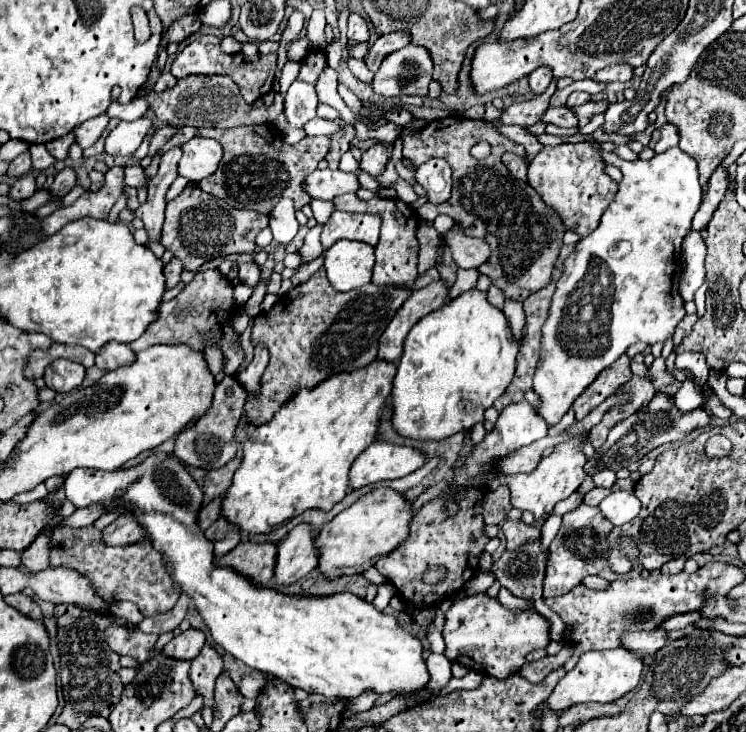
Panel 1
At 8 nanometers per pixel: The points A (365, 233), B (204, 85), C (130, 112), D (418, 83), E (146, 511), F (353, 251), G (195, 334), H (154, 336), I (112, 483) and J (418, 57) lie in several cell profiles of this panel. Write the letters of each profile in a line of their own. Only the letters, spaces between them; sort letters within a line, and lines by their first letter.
A
B
C
D J
E I
F
G H

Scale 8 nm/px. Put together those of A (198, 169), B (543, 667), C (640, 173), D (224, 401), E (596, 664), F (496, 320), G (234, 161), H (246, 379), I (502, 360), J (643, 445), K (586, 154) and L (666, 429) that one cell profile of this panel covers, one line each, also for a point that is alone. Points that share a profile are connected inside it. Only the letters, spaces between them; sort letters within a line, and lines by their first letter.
A
B
C
D
E
F I
G
H
J L
K

